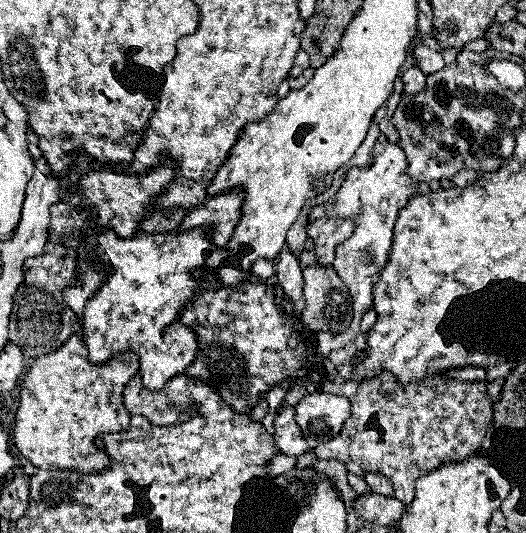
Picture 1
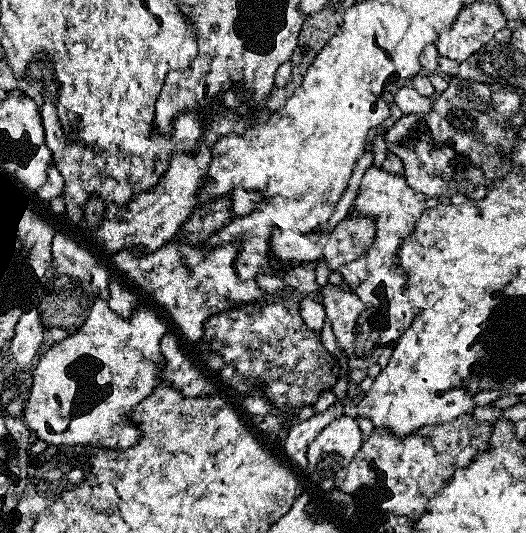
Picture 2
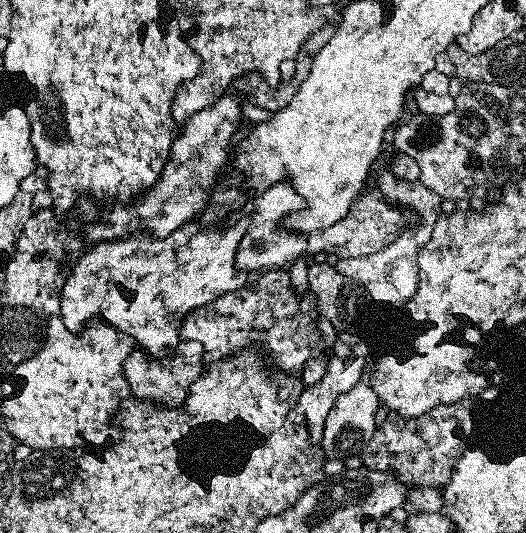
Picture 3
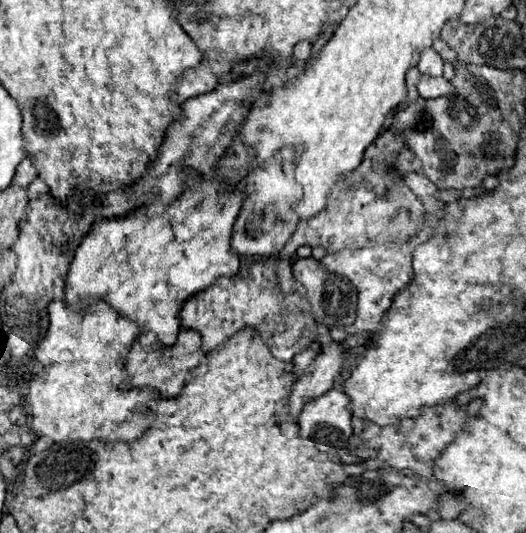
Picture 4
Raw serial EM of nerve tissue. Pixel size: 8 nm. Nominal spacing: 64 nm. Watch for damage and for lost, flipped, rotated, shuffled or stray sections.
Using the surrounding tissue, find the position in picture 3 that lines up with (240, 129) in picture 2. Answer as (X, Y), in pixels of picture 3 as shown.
(257, 130)

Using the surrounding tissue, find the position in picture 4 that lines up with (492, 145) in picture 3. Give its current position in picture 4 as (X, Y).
(482, 130)

